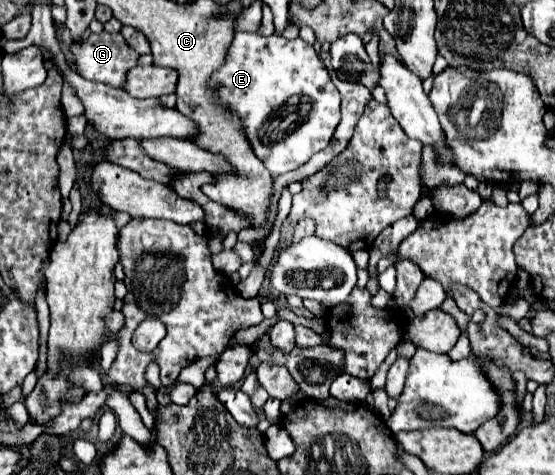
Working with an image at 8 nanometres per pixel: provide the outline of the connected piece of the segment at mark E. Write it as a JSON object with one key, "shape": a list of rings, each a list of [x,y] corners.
{"shape":[[[237,32],[229,46],[225,64],[211,74],[209,88],[213,88],[219,102],[241,120],[241,130],[253,154],[265,164],[271,176],[295,170],[297,166],[305,164],[315,152],[323,150],[329,144],[337,122],[341,120],[339,90],[331,82],[313,46],[301,38],[285,40],[277,34],[265,38],[257,32]]]}

